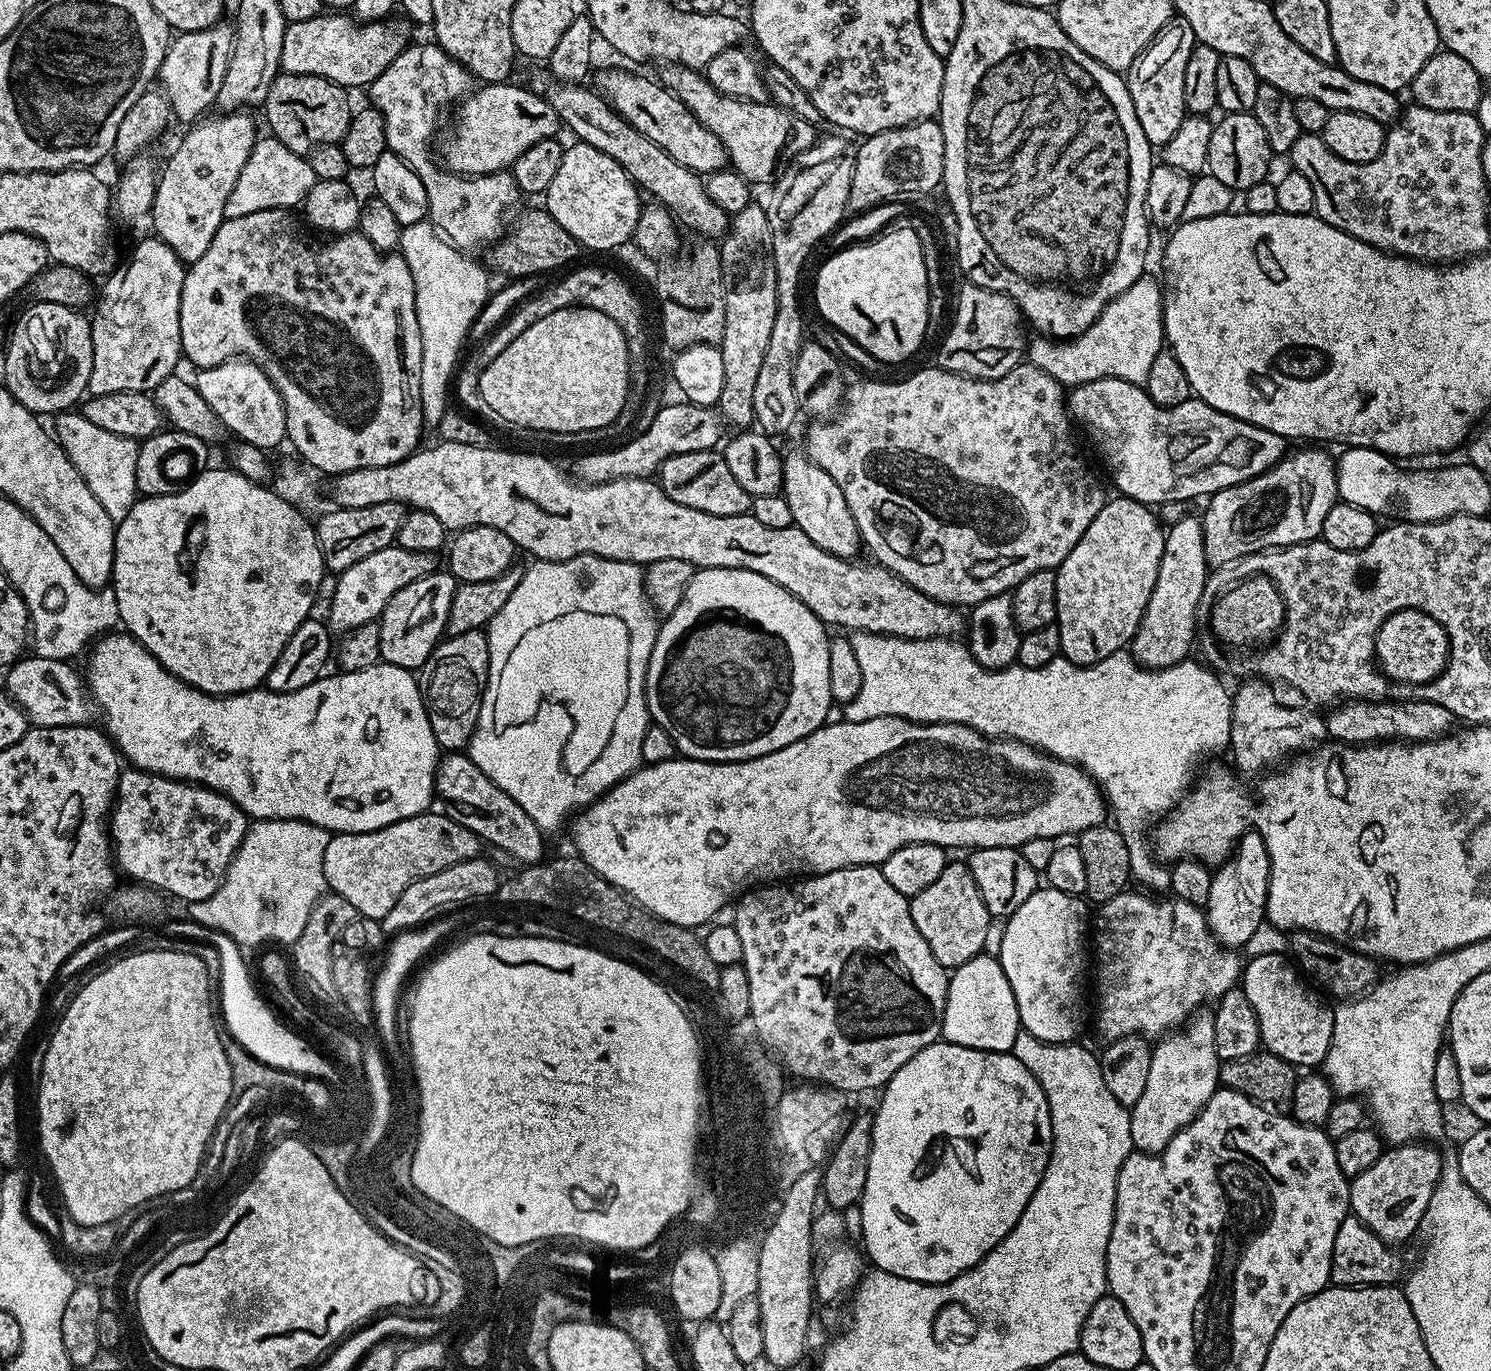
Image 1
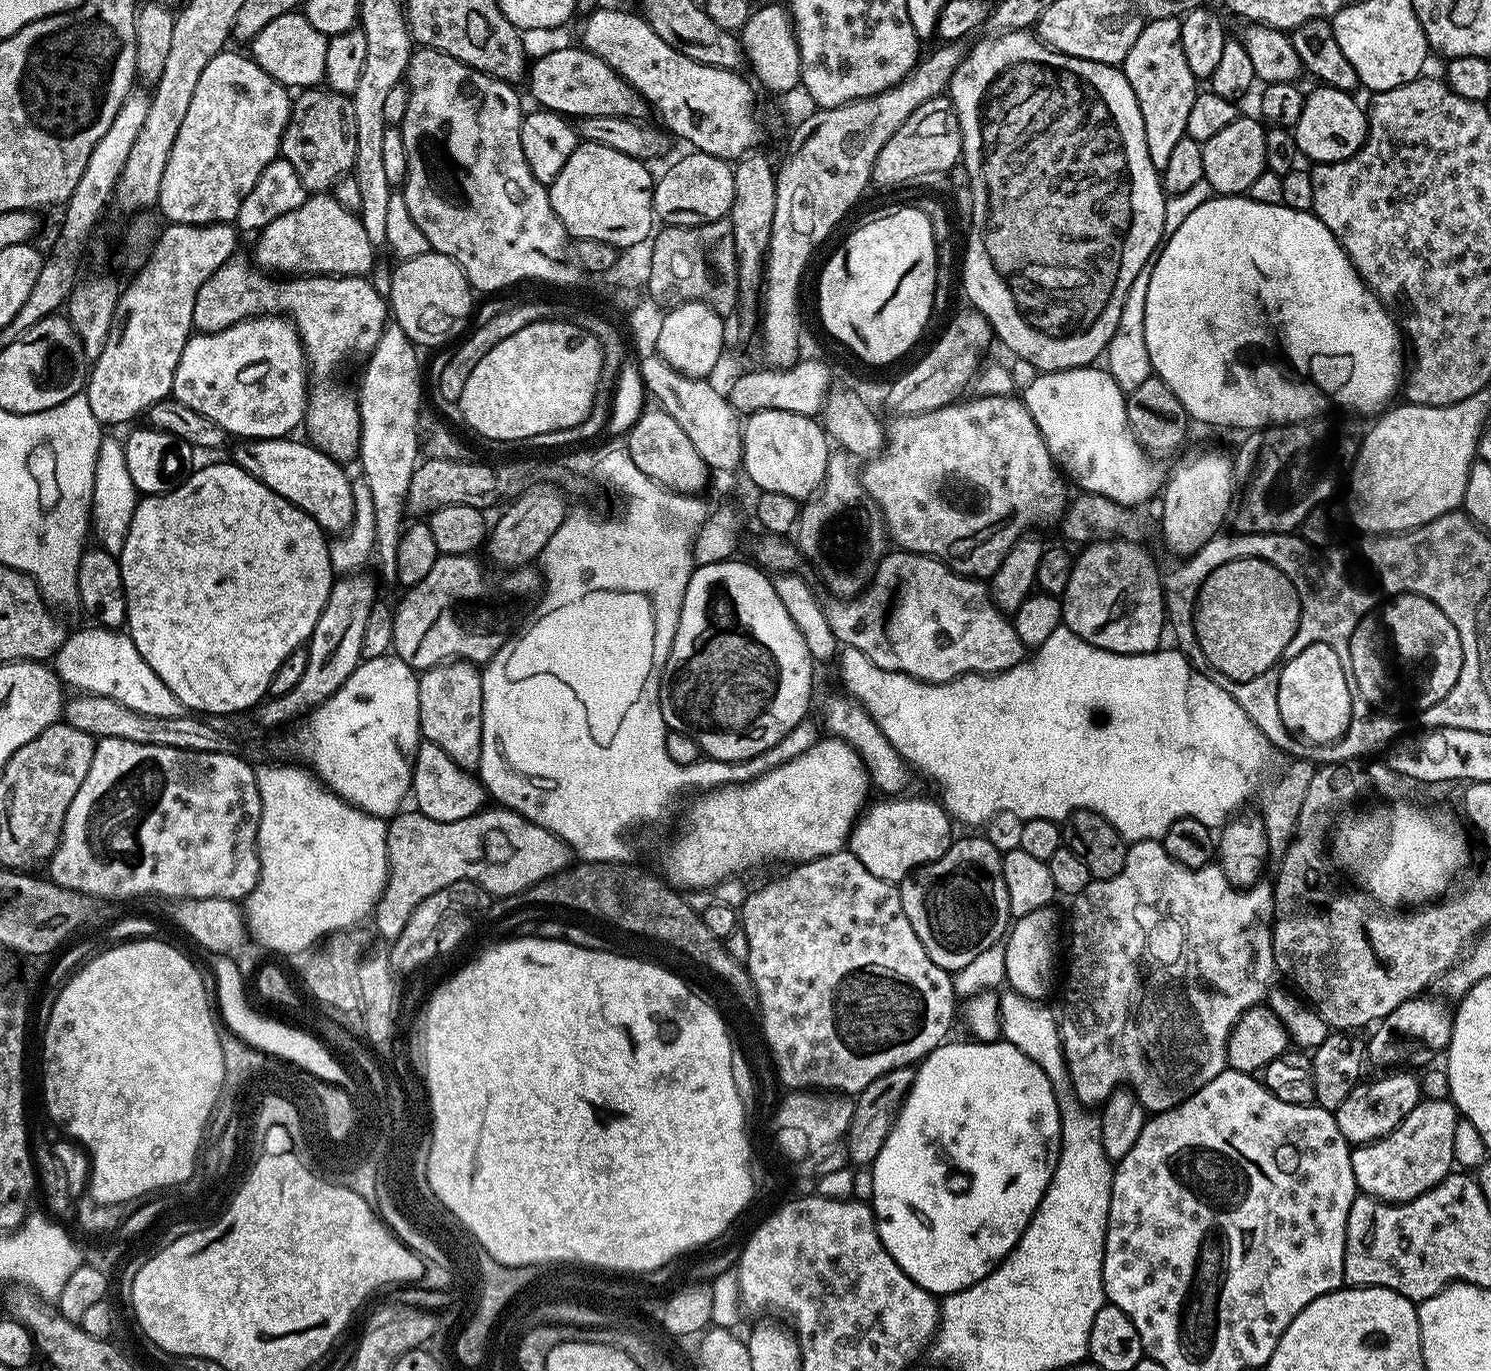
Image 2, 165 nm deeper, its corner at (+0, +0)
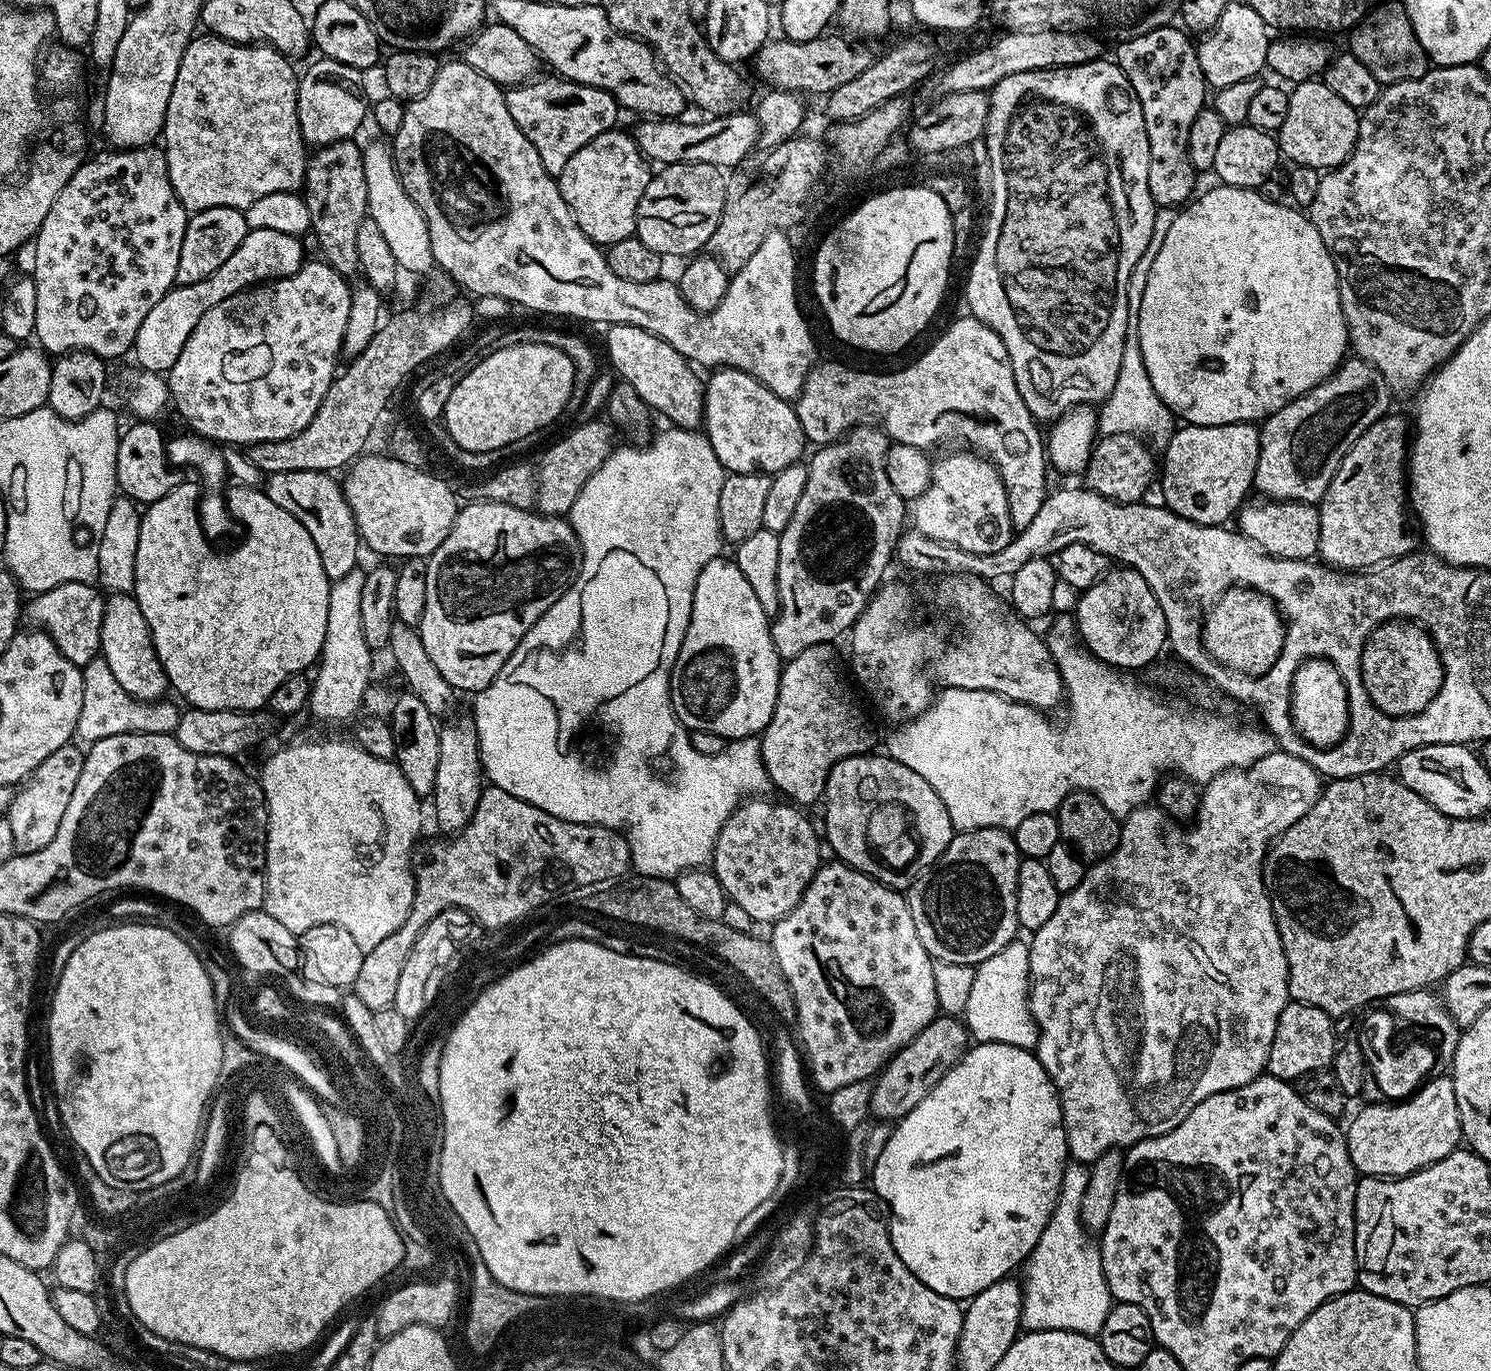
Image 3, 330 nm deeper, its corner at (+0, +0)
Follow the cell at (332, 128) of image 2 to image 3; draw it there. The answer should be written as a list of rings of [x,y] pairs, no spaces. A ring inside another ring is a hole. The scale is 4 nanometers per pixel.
[[[355,139],[340,140],[336,144],[320,146],[307,157],[304,170],[302,195],[306,210],[310,210],[311,235],[316,235],[319,255],[345,278],[355,277],[360,271],[358,249],[354,241],[358,226],[368,215],[368,195],[366,194],[366,172],[361,145]]]

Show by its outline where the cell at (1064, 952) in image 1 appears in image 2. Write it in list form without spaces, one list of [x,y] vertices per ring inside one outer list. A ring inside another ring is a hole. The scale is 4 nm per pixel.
[[[1055,907],[1039,908],[1025,916],[1015,917],[1006,936],[1006,974],[1004,979],[1011,991],[1031,1000],[1043,1001],[1056,976],[1056,943],[1060,940],[1060,920]]]

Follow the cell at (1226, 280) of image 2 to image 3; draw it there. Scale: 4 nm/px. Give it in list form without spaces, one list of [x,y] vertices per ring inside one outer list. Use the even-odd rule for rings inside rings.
[[[1215,187],[1202,193],[1200,197],[1197,195],[1191,203],[1177,211],[1174,226],[1166,230],[1166,238],[1162,238],[1162,242],[1155,249],[1156,257],[1153,258],[1152,265],[1147,265],[1149,278],[1146,280],[1146,290],[1142,296],[1138,318],[1137,330],[1140,335],[1142,358],[1145,360],[1146,370],[1149,371],[1150,381],[1165,406],[1185,425],[1222,426],[1263,422],[1282,406],[1306,394],[1315,384],[1321,384],[1327,376],[1332,375],[1345,359],[1344,348],[1346,352],[1349,347],[1338,274],[1334,270],[1334,262],[1326,242],[1322,242],[1322,234],[1318,234],[1311,219],[1295,206],[1289,206],[1287,203],[1275,204],[1262,199],[1259,191],[1251,188]]]

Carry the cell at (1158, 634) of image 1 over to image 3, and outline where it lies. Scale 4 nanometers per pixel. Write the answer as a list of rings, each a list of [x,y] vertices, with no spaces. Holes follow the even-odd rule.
[[[1252,422],[1177,427],[1169,444],[1162,449],[1158,488],[1160,484],[1163,507],[1195,524],[1223,525],[1249,499],[1259,453],[1260,429]]]

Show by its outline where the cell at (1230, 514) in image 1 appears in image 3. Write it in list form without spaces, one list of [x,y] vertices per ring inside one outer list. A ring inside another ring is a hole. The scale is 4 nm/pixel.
[[[1359,358],[1345,359],[1321,384],[1315,384],[1309,392],[1294,398],[1259,425],[1260,453],[1254,474],[1255,491],[1270,500],[1301,500],[1304,504],[1319,505],[1350,446],[1389,411],[1388,395],[1390,389],[1386,378],[1372,364]]]

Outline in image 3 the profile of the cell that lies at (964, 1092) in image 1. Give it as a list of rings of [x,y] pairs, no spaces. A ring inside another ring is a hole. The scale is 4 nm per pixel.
[[[976,1042],[945,1074],[942,1082],[938,1082],[938,1086],[934,1086],[934,1090],[930,1090],[930,1094],[926,1094],[926,1098],[922,1098],[922,1102],[918,1102],[918,1106],[914,1106],[914,1110],[910,1110],[910,1114],[902,1117],[893,1127],[890,1142],[886,1142],[878,1162],[871,1165],[870,1187],[890,1213],[888,1233],[898,1258],[902,1258],[908,1269],[923,1284],[930,1286],[930,1290],[957,1302],[967,1302],[982,1290],[986,1290],[986,1286],[994,1286],[994,1282],[1011,1277],[1015,1273],[1012,1271],[1016,1267],[1017,1271],[1027,1261],[1038,1238],[1042,1238],[1042,1230],[1046,1230],[1046,1222],[1050,1222],[1050,1214],[1054,1210],[1056,1199],[1060,1196],[1064,1165],[1069,1163],[1069,1160],[1060,1099],[1035,1051],[1009,1044]]]

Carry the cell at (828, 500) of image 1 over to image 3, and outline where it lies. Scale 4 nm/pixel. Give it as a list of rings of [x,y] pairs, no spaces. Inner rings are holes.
[[[721,367],[711,373],[712,377],[707,377],[704,390],[704,422],[703,431],[706,433],[710,446],[714,446],[714,454],[718,454],[718,462],[729,473],[741,472],[750,474],[751,472],[763,472],[765,474],[775,474],[786,470],[791,464],[801,463],[800,456],[806,449],[804,431],[796,417],[796,409],[791,403],[778,394],[771,392],[758,378],[746,374],[737,368]]]

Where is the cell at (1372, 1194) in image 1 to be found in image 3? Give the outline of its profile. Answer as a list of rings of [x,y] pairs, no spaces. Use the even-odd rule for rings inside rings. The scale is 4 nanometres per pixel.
[[[1436,1074],[1420,1085],[1407,1099],[1399,1102],[1372,1102],[1346,1124],[1348,1153],[1352,1165],[1360,1176],[1382,1176],[1395,1178],[1408,1176],[1411,1172],[1422,1170],[1442,1158],[1457,1151],[1462,1144],[1460,1115],[1458,1114],[1458,1098],[1454,1094],[1451,1075]]]

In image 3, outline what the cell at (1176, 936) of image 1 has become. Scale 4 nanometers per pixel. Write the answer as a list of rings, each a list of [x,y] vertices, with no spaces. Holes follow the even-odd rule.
[[[1274,750],[1269,756],[1262,758],[1258,762],[1254,762],[1248,768],[1231,768],[1215,776],[1209,784],[1203,785],[1199,808],[1194,819],[1196,828],[1188,828],[1192,826],[1185,826],[1181,821],[1173,820],[1163,809],[1157,806],[1135,808],[1131,814],[1123,817],[1120,826],[1120,841],[1116,849],[1106,858],[1095,861],[1085,871],[1082,882],[1078,882],[1078,886],[1074,886],[1074,890],[1070,890],[1061,895],[1060,901],[1058,902],[1058,910],[1054,910],[1054,914],[1046,922],[1046,926],[1042,926],[1036,932],[1031,933],[1030,943],[1028,944],[1028,1005],[1032,1011],[1034,1022],[1040,1027],[1040,1037],[1038,1038],[1034,1051],[1037,1058],[1042,1062],[1046,1074],[1051,1078],[1052,1085],[1055,1086],[1056,1093],[1060,1099],[1062,1123],[1064,1124],[1064,1133],[1066,1134],[1066,1142],[1068,1143],[1068,1155],[1073,1161],[1091,1162],[1097,1160],[1102,1154],[1106,1154],[1106,1150],[1110,1150],[1111,1148],[1124,1150],[1140,1140],[1149,1140],[1151,1136],[1166,1134],[1170,1130],[1174,1130],[1174,1126],[1178,1126],[1178,1122],[1182,1122],[1182,1118],[1186,1118],[1186,1114],[1190,1114],[1190,1110],[1194,1110],[1194,1106],[1198,1106],[1198,1102],[1210,1098],[1210,1094],[1218,1094],[1226,1090],[1234,1090],[1238,1086],[1246,1086],[1246,1082],[1255,1080],[1257,1076],[1261,1075],[1267,1069],[1270,1042],[1274,1040],[1274,1030],[1278,1026],[1278,1018],[1282,1014],[1284,1007],[1290,1003],[1290,997],[1288,994],[1286,954],[1282,950],[1282,938],[1278,934],[1278,926],[1272,913],[1272,899],[1269,898],[1264,886],[1264,857],[1272,841],[1277,840],[1287,828],[1294,826],[1294,822],[1298,822],[1298,818],[1302,818],[1302,814],[1306,814],[1306,810],[1310,810],[1310,806],[1319,798],[1321,791],[1322,777],[1320,773],[1314,770],[1314,766],[1302,762],[1302,758],[1298,758],[1294,754]]]

